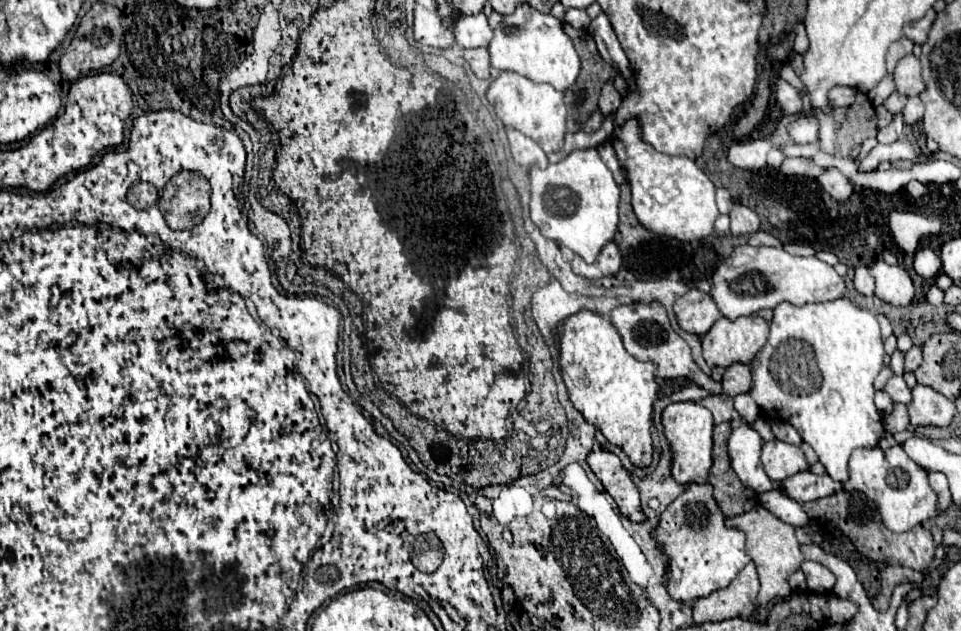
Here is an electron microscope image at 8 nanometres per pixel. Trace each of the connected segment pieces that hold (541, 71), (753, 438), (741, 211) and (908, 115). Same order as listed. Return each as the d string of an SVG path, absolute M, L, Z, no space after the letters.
M521 3L511 15L505 15L489 43L491 65L499 71L515 71L535 83L551 83L557 91L569 89L579 75L579 55L563 31L563 23L553 15L535 11L529 3Z
M741 423L737 429L733 429L729 437L731 469L737 473L741 483L755 493L763 493L773 487L773 481L765 475L759 459L761 445L763 445L763 439L747 423Z
M737 205L737 209L733 209L729 213L731 217L731 233L733 235L743 235L743 233L755 233L759 229L759 217L755 215L753 209L745 207L745 205Z
M909 97L909 99L907 99L907 105L905 105L905 109L903 109L903 119L905 119L905 123L907 123L907 125L913 125L913 123L917 123L919 119L923 119L923 111L925 111L923 101L921 101L919 97Z

